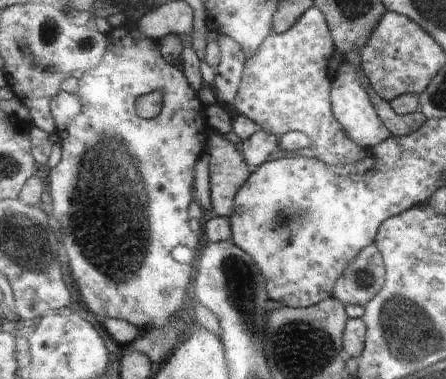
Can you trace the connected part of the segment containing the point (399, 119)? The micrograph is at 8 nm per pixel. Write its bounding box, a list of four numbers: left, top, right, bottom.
[367,84,425,136]

